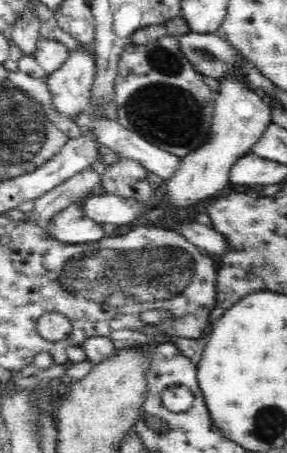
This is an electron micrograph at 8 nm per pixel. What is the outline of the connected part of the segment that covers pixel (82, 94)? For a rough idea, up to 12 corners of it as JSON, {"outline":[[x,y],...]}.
{"outline":[[71,49],[45,80],[55,108],[73,120],[89,109],[96,58]]}

